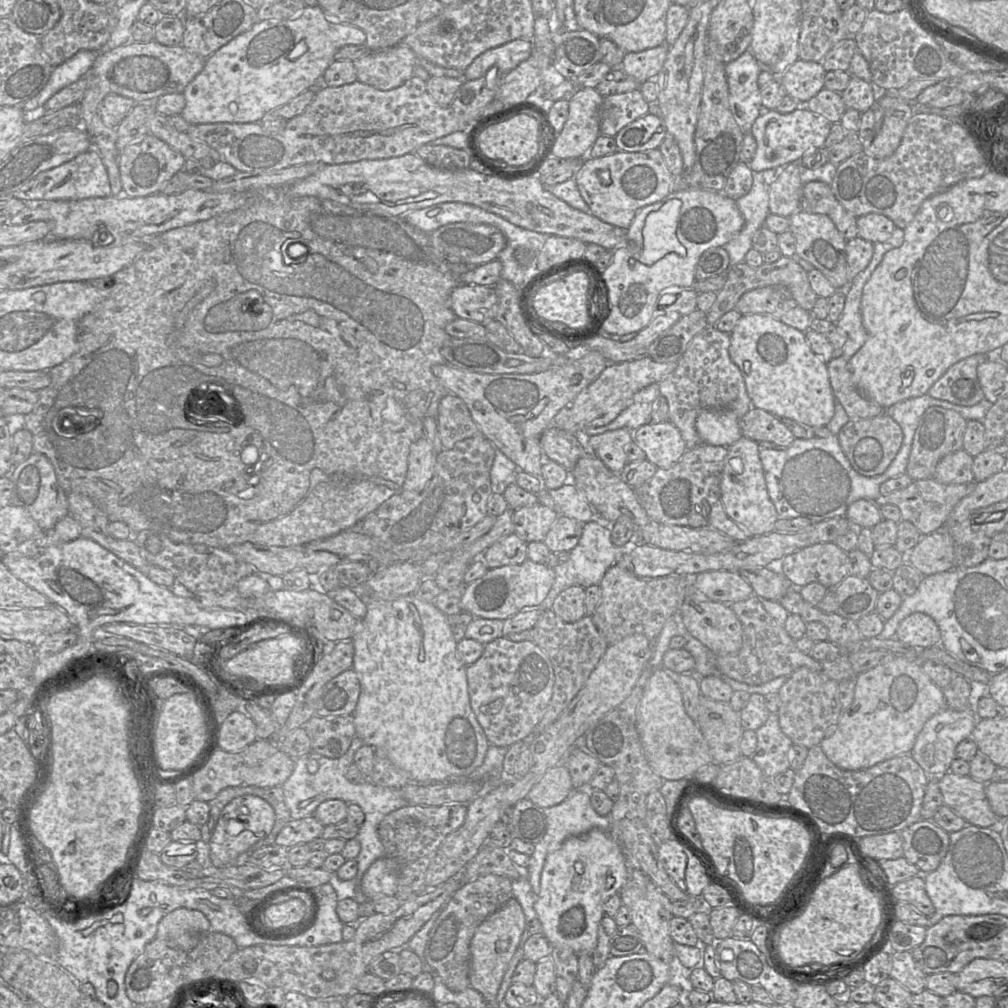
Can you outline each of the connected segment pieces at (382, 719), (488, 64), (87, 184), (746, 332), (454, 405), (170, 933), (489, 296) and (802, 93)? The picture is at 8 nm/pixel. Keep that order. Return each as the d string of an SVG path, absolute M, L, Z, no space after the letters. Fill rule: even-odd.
M366 592L366 615L358 621L351 641L354 647L352 669L356 672L360 682L360 695L353 712L356 736L361 738L364 744L373 748L382 748L393 764L406 771L411 782L432 783L443 781L450 776L469 776L482 765L490 745L470 705L466 665L457 654L457 643L452 634L452 627L448 623L448 617L443 614L433 602L420 600L414 594L398 597L394 600L381 600L370 597Z
M515 39L491 48L472 61L464 71L464 78L475 80L483 77L491 67L497 67L499 73L505 75L528 59L532 50L533 43L530 39Z
M93 147L72 160L55 168L40 172L20 190L13 193L13 197L26 200L82 200L111 195L108 174L102 159Z
M742 315L730 334L729 355L744 377L753 407L803 426L827 427L835 413L836 398L827 363L811 350L805 332L771 315ZM745 361L750 362L749 373L745 371Z
M449 392L440 400L436 422L444 450L466 438L482 435L465 402Z
M178 908L160 920L156 938L182 950L192 950L209 931L211 924L202 912Z
M459 284L450 295L450 306L457 317L486 324L496 317L494 286Z
M798 59L781 75L776 76L786 95L805 105L824 88L826 71L821 62Z

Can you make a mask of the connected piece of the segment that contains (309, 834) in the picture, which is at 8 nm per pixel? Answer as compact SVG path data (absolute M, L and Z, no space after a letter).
M313 815L298 820L291 819L278 833L274 843L288 848L307 844L321 837L324 827Z

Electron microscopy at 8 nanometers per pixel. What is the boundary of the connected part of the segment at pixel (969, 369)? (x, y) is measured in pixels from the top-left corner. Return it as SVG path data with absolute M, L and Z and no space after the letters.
M975 354L952 365L928 390L932 398L946 400L956 405L974 406L984 399L977 376L978 366L992 355Z

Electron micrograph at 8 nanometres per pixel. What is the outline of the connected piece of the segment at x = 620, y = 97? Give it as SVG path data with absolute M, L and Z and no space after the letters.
M639 89L604 96L600 107L600 135L614 138L622 128L646 115L648 112L649 102L646 101Z

